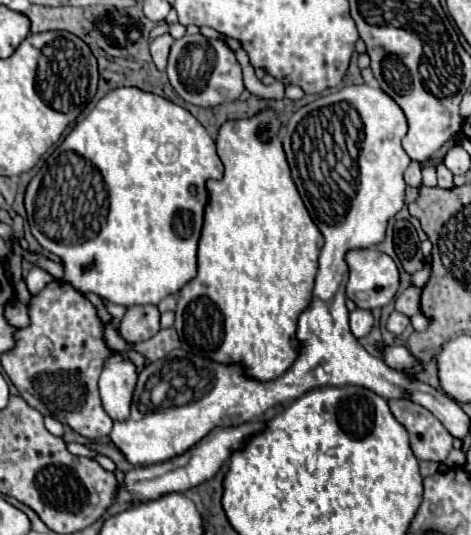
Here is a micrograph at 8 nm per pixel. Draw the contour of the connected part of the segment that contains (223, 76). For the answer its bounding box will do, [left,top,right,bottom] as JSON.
[167,37,245,107]

